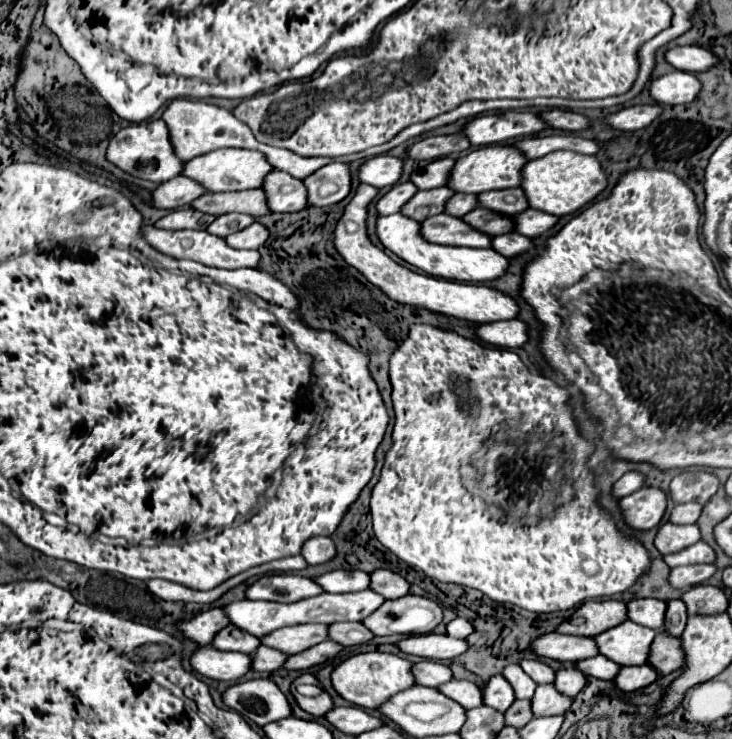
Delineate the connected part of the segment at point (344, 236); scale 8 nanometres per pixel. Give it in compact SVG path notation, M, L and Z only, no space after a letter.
M361 184L359 190L355 192L353 200L345 206L345 212L335 228L335 248L345 258L345 262L351 264L353 268L357 268L373 286L379 286L389 298L393 298L401 304L427 308L427 310L433 310L433 312L439 312L445 316L455 316L455 318L463 318L463 320L471 320L471 322L479 322L479 324L513 320L519 316L521 308L519 308L517 300L501 290L495 290L491 286L481 286L481 284L463 284L463 282L433 278L427 274L413 272L413 270L397 264L393 258L389 258L367 236L369 204L373 204L377 198L379 198L377 188Z

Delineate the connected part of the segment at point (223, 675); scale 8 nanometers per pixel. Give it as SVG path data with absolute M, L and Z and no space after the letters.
M213 646L201 648L191 658L193 668L213 680L239 682L253 668L253 656L241 652L221 652Z

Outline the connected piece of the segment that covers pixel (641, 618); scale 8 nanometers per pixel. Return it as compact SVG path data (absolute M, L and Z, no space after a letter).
M645 598L645 600L631 600L627 604L629 610L629 620L653 628L653 630L661 630L663 620L665 620L665 610L667 610L667 602L663 600L655 600L655 598Z

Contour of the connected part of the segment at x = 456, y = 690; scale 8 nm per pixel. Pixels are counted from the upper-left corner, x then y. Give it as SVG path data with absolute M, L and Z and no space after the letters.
M449 680L447 684L441 684L439 690L453 698L455 702L459 702L465 708L477 708L483 706L483 698L481 698L481 688L469 680Z

